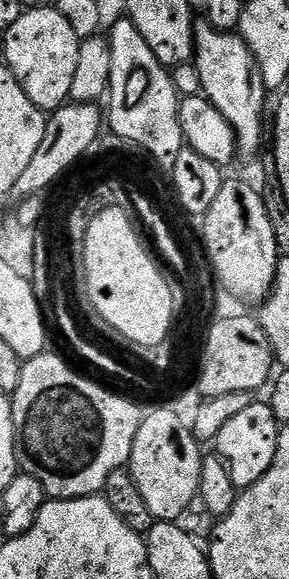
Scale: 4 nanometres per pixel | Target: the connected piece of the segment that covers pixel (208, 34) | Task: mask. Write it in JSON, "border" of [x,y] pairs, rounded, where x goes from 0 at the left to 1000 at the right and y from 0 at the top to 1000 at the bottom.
{"border":[[[713,36],[675,43],[675,93],[668,107],[696,126],[699,162],[779,202],[813,231],[813,250],[830,269],[879,276],[900,266],[910,245],[910,176],[931,159],[910,149],[896,114],[882,109],[862,78],[824,59],[744,50]]]}

